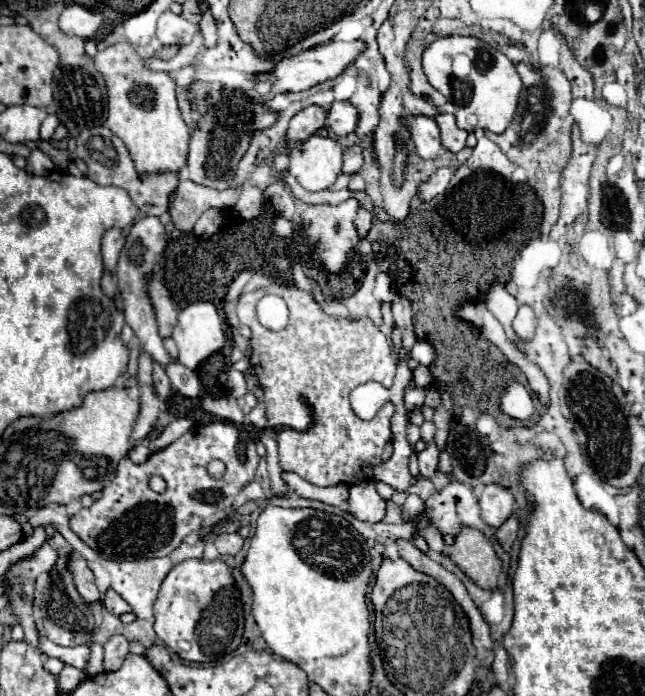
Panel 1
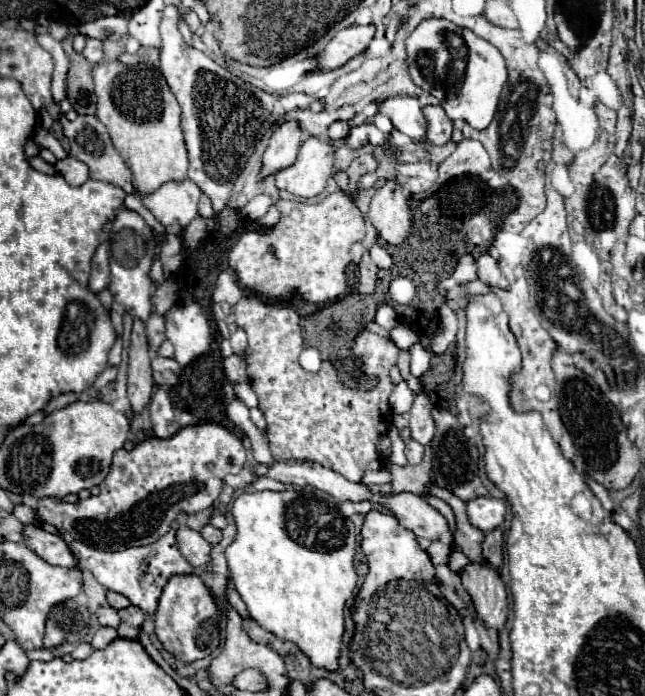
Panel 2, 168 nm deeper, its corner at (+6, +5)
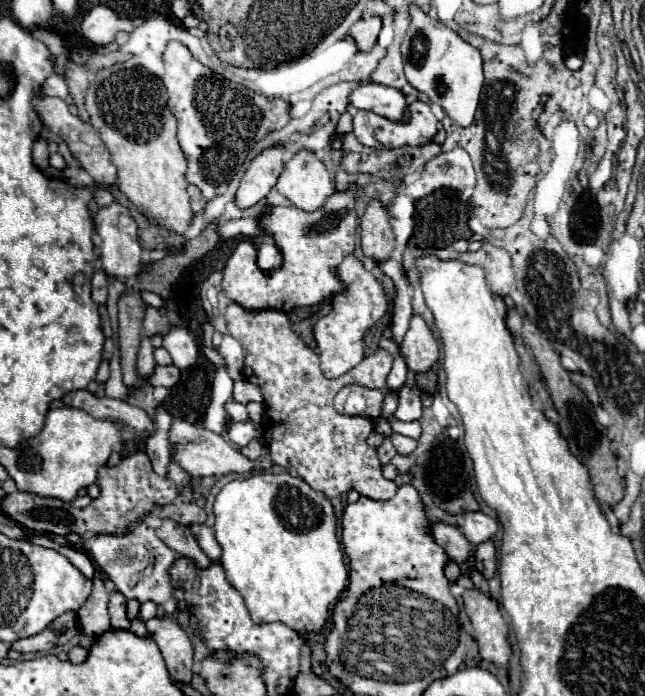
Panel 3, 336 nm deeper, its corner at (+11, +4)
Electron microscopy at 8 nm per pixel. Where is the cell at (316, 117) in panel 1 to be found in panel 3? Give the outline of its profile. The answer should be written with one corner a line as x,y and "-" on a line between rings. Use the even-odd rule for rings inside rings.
281,146
267,148
249,164
235,194
237,208
249,208
269,194
269,190
277,184
277,176
281,174
283,154
285,148

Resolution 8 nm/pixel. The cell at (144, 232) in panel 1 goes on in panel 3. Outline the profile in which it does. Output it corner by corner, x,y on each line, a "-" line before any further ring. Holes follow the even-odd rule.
111,204
97,210
95,230
101,236
101,264
107,276
137,276
141,270
141,246
137,238
137,224
129,210
121,204

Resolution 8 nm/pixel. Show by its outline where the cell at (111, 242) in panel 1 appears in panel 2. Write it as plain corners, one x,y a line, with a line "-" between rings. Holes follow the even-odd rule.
102,243
98,249
96,249
96,255
92,259
92,273
90,273
90,289
94,293
102,291
106,285
108,285
108,279
110,279
110,269
108,269
108,249
110,245
108,243

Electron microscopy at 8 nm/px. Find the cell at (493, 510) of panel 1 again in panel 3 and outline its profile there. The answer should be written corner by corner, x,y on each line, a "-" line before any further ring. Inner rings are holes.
467,512
463,516
463,534
469,542
481,544
485,540
491,540
497,534
497,520
489,518
483,512

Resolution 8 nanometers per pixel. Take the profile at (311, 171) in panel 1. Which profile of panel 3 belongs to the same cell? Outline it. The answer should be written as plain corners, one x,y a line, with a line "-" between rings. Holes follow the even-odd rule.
299,152
285,162
275,188
295,208
305,212
323,208
325,200
335,192
325,164
313,152

